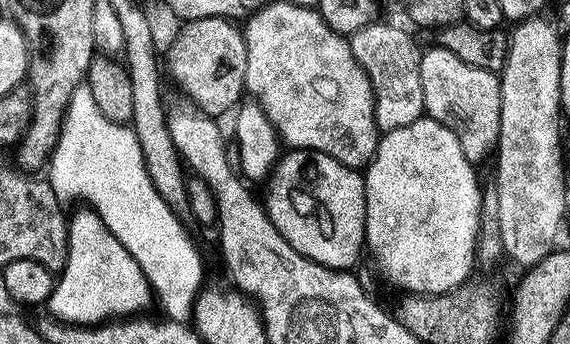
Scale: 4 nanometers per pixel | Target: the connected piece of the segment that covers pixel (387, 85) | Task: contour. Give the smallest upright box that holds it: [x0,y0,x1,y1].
[350,23,426,133]

